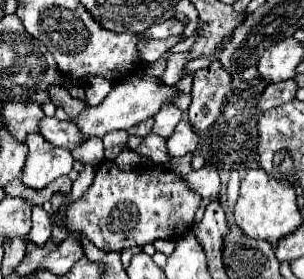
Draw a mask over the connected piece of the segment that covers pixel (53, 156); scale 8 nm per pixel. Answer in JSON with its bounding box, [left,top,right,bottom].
[21,133,75,189]

